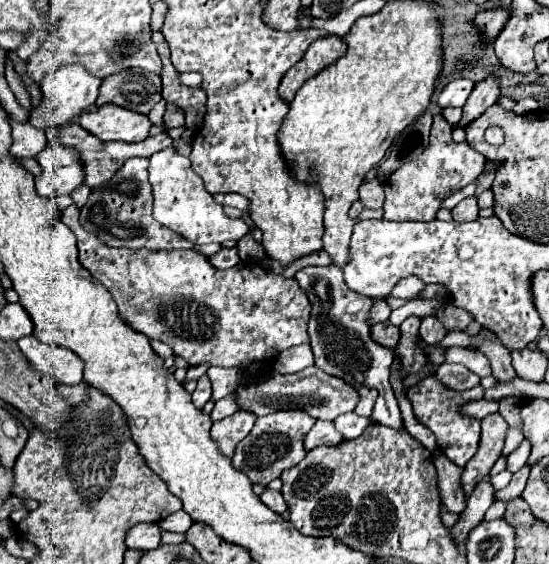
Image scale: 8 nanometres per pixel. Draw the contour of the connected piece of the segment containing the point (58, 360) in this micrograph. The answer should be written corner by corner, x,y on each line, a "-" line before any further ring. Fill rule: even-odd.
32,335
22,337
18,347
40,375
50,375
62,385
78,385
82,381
82,359
70,349
42,343

